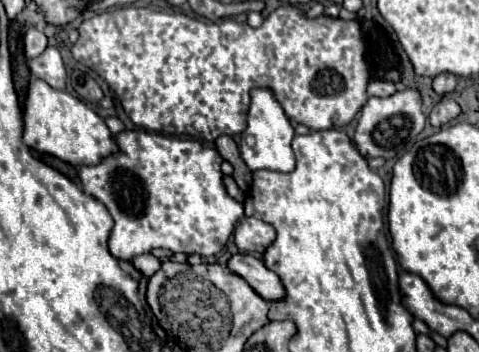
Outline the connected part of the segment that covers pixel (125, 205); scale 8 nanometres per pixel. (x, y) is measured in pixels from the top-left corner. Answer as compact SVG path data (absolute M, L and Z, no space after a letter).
M125 129L117 133L113 141L119 147L117 153L103 157L99 165L83 165L79 169L83 191L99 199L115 221L109 237L111 255L121 261L131 261L155 247L165 247L173 253L197 251L203 257L217 255L231 237L235 223L243 217L243 203L231 199L223 187L223 173L219 169L223 159L217 149L193 139L165 137L145 129Z

